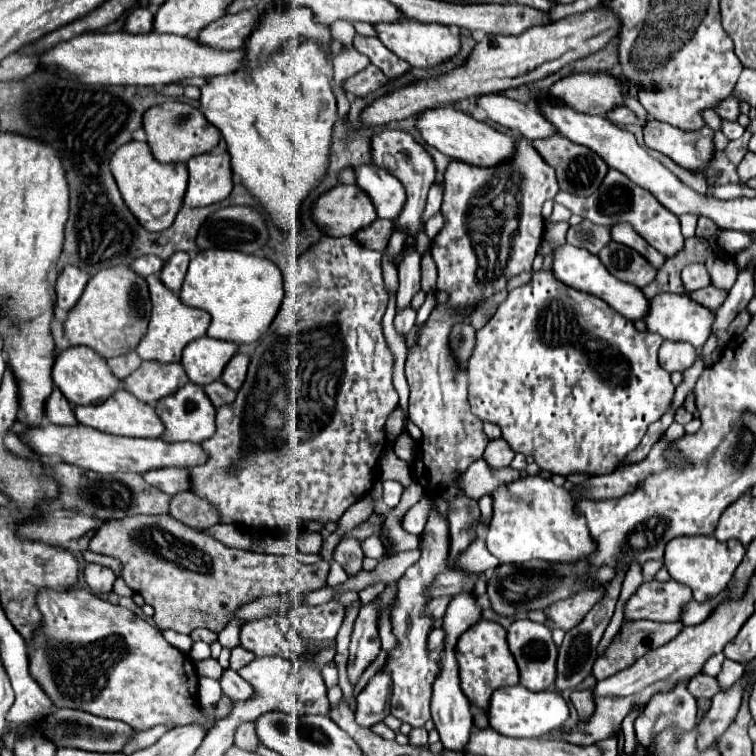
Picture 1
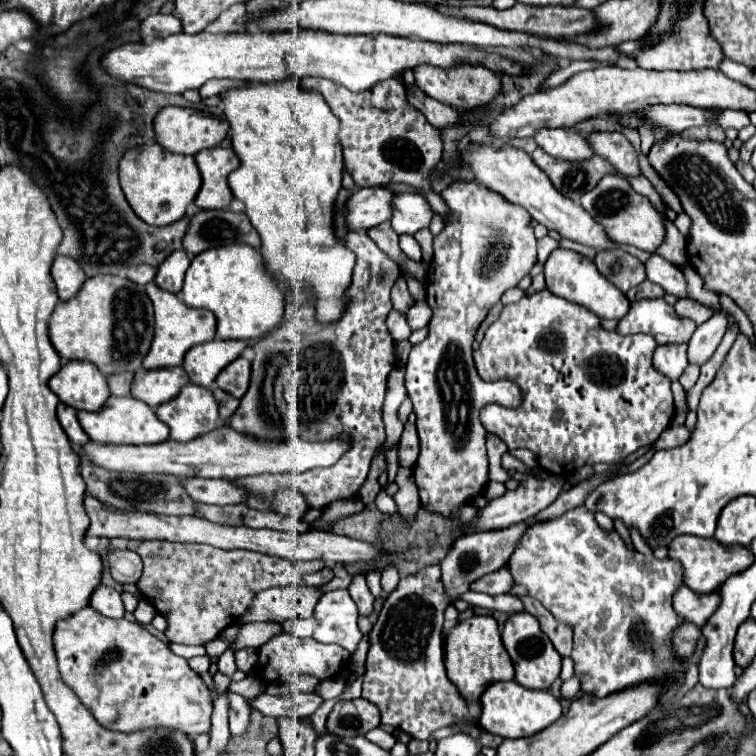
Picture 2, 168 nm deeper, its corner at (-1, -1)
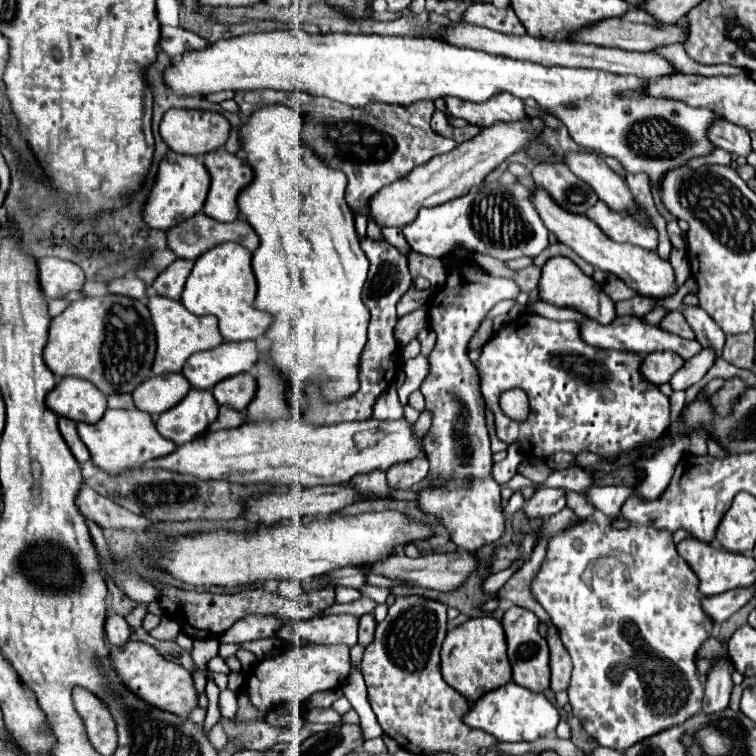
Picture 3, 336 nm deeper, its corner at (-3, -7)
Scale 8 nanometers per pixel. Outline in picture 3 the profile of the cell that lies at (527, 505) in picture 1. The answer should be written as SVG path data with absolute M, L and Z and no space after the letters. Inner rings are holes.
M572 522L570 528L564 528L562 532L550 536L546 560L544 560L538 576L532 582L532 594L542 604L542 608L550 614L552 624L558 628L558 636L566 648L566 652L572 658L574 670L572 670L572 682L568 688L568 702L572 706L572 714L582 722L582 728L588 732L588 736L594 738L600 746L624 752L626 748L642 742L644 738L650 738L666 728L672 728L674 724L682 724L690 716L700 712L702 698L704 698L704 684L698 680L696 654L698 654L700 646L704 644L704 640L714 634L716 624L702 610L702 606L700 606L702 594L698 590L698 576L688 566L688 562L682 556L678 556L670 532L638 526L634 522L624 530L618 530L612 526L600 528L596 522Z

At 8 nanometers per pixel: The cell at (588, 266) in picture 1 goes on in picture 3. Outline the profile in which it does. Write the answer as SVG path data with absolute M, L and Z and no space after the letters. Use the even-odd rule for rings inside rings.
M564 256L548 258L540 272L538 290L540 290L540 298L544 302L562 306L562 308L572 308L592 320L598 320L600 324L610 324L610 320L616 318L614 302L602 292L602 288L598 288L598 282L594 282L590 276L586 276L570 258L564 258Z

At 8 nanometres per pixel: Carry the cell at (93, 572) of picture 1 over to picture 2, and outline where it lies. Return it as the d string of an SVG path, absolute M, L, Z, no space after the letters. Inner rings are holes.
M96 586L96 592L90 596L90 604L108 618L122 618L124 616L124 604L120 600L120 592L110 586Z

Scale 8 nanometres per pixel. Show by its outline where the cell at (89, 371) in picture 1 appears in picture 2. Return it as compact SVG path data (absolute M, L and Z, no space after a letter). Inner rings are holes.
M66 362L48 386L64 404L86 412L100 410L110 396L106 376L90 362Z

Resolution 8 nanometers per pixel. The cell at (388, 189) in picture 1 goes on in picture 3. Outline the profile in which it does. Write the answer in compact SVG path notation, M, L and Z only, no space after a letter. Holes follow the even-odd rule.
M518 180L510 184L488 182L472 188L462 198L434 208L422 208L416 220L404 226L402 232L414 252L432 258L444 258L462 248L506 262L520 256L534 258L548 246L548 230L532 204L532 192Z

